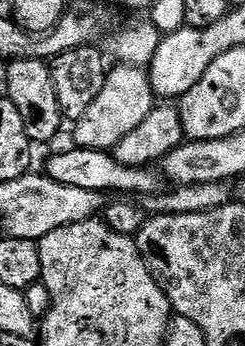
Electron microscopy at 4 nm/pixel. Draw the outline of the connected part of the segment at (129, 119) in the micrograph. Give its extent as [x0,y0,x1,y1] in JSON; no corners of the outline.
[74,64,157,151]

